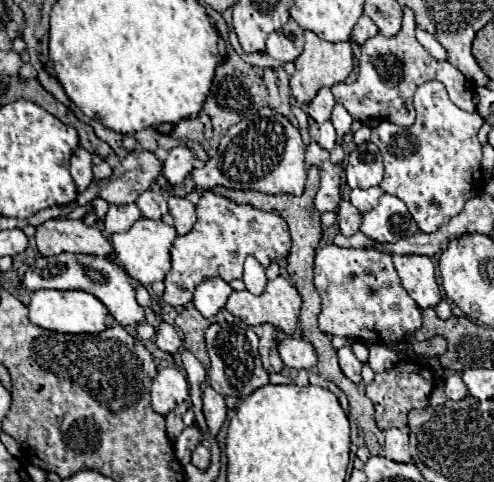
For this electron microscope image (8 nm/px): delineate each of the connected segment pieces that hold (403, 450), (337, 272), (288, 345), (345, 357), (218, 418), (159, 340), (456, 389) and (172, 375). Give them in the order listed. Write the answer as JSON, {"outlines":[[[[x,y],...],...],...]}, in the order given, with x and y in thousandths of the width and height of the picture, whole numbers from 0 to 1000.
{"outlines":[[[[785,888],[777,896],[781,905],[781,921],[777,921],[777,934],[781,934],[781,946],[798,959],[834,959],[830,950],[830,921],[826,921],[826,892],[810,892],[810,888]]],[[[660,506],[640,523],[636,544],[636,593],[652,618],[652,647],[644,656],[644,676],[664,697],[709,697],[733,710],[806,710],[818,697],[850,680],[850,643],[826,606],[810,593],[810,577],[785,527],[765,519],[721,519],[688,515],[680,506]]],[[[579,697],[563,714],[563,730],[567,730],[571,751],[583,763],[599,763],[599,768],[607,768],[607,763],[632,763],[644,751],[640,726],[636,726],[636,718],[619,701]]],[[[696,718],[684,726],[684,747],[688,747],[688,763],[692,772],[717,793],[717,797],[729,797],[733,793],[733,751],[721,743],[717,726],[709,718]]],[[[417,801],[409,813],[409,830],[413,830],[413,863],[417,863],[417,880],[429,905],[441,900],[449,876],[457,871],[457,838],[453,838],[453,822],[441,817],[429,801]]],[[[328,668],[316,685],[316,718],[332,730],[344,730],[344,734],[356,734],[364,722],[368,722],[368,701],[364,693],[356,689],[352,676]]],[[[915,776],[903,784],[903,822],[911,830],[935,830],[947,817],[943,797],[935,793],[935,784],[927,776]]],[[[356,759],[324,763],[316,784],[308,788],[304,822],[312,855],[336,863],[360,838],[381,830],[381,788]]]]}

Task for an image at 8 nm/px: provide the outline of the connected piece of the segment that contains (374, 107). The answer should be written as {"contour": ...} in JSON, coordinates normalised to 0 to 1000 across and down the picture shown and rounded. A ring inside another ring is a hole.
{"contour":[[[818,17],[818,37],[814,37],[814,62],[798,79],[781,79],[777,71],[761,71],[745,79],[745,87],[733,91],[733,112],[725,120],[725,162],[713,174],[696,178],[672,178],[672,195],[684,216],[692,216],[717,249],[785,249],[810,261],[834,261],[838,257],[838,220],[834,220],[834,199],[842,183],[866,166],[887,166],[903,178],[903,191],[911,207],[943,228],[955,232],[964,228],[960,216],[960,195],[964,183],[923,145],[911,129],[903,124],[883,124],[870,116],[870,108],[842,83],[838,75],[838,25]]]}

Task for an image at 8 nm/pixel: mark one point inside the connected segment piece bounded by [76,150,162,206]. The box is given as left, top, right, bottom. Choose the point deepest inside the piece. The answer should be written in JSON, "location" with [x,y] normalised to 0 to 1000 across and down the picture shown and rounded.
{"location":[279,353]}

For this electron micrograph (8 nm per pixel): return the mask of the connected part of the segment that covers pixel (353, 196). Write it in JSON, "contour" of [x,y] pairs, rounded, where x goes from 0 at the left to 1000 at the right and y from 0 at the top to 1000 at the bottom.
{"contour":[[[765,386],[745,390],[745,394],[721,390],[721,394],[709,398],[709,419],[713,419],[733,444],[741,444],[745,436],[753,436],[753,432],[765,423],[765,411],[769,411],[773,402],[777,402],[777,398],[773,398],[773,390],[765,390]]]}

